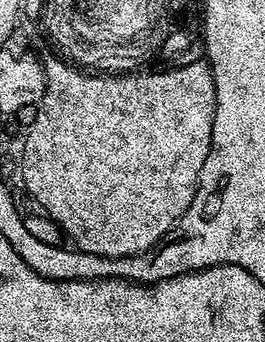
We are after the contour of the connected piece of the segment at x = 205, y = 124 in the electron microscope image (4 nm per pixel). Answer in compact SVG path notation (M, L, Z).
M56 56L43 57L44 73L46 74L46 90L44 96L40 100L38 107L35 109L36 117L32 120L32 125L28 128L28 137L24 140L24 157L20 160L20 176L24 179L24 188L48 211L48 216L69 236L71 243L79 248L81 252L86 254L98 254L99 256L109 256L110 258L119 258L119 256L137 256L143 252L148 252L161 240L176 223L186 214L186 210L190 206L190 202L194 202L194 194L196 187L200 185L200 175L202 174L202 166L206 166L206 154L210 154L210 146L212 145L212 131L214 130L214 110L216 109L216 91L214 90L214 78L212 77L212 65L207 59L201 58L189 65L182 65L178 70L173 70L172 75L148 76L148 79L141 78L138 74L132 76L91 76L91 71L81 70L79 67L73 66L67 59L59 60Z

